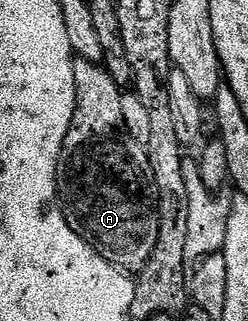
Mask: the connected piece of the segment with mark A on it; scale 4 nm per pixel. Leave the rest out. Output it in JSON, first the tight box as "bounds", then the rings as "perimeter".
{"bounds":[58,58,160,273],"perimeter":[[[77,58],[72,64],[74,77],[76,78],[76,115],[72,118],[72,124],[68,127],[68,135],[64,139],[64,147],[60,150],[60,166],[58,168],[58,195],[62,200],[62,210],[68,217],[68,222],[72,228],[79,233],[95,251],[106,261],[110,261],[115,267],[119,267],[125,273],[137,273],[145,269],[151,261],[151,255],[158,245],[160,229],[160,205],[158,202],[158,190],[153,174],[152,160],[147,146],[144,147],[132,136],[132,131],[128,128],[129,116],[124,112],[124,95],[120,87],[116,84],[116,79],[99,62],[92,62],[84,58]]]}

